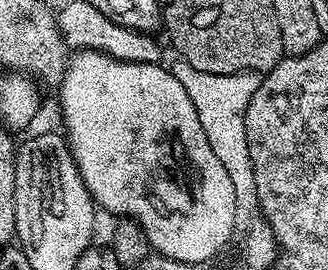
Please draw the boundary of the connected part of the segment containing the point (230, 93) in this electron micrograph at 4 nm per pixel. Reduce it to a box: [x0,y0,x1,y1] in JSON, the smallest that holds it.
[182,63,260,208]

